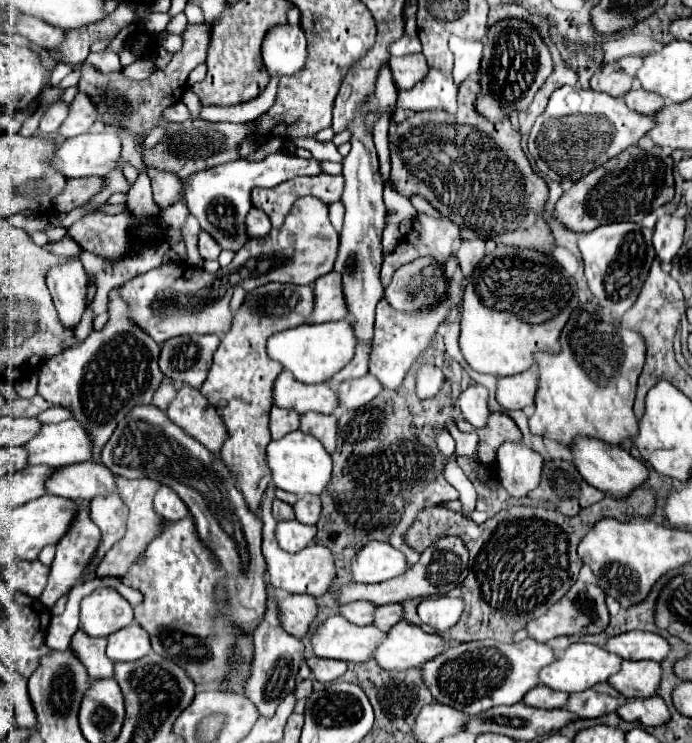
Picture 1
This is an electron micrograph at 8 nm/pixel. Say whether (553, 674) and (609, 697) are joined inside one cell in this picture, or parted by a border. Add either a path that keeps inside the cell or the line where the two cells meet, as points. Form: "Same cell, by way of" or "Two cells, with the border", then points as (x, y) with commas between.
Two cells, with the border (570, 695), (577, 692), (583, 692), (583, 690), (587, 690), (587, 688), (595, 686), (595, 684), (598, 684), (599, 682), (608, 681)

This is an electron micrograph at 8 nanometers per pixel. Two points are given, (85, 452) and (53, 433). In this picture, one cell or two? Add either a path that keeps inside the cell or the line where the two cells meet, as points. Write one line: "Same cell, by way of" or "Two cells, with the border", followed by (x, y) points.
Same cell, by way of (53, 435)

